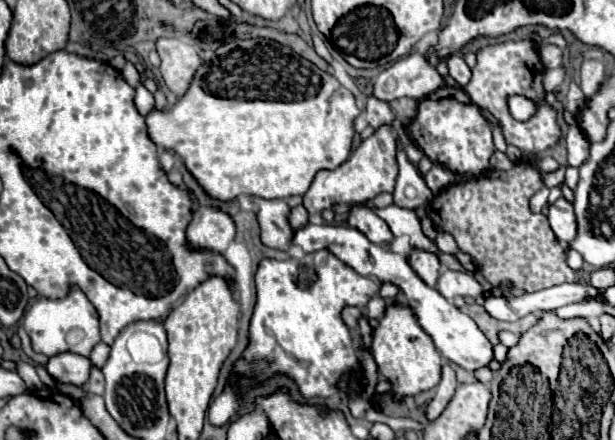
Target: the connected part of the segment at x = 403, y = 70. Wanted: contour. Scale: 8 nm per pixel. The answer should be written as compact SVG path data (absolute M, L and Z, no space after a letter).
M408 54L394 62L390 68L378 74L374 82L374 96L384 102L392 102L402 96L412 96L416 100L436 92L442 84L436 68L428 64L424 54Z

